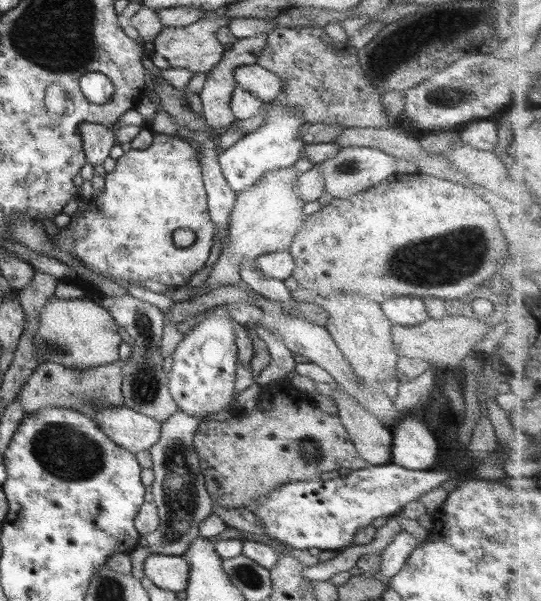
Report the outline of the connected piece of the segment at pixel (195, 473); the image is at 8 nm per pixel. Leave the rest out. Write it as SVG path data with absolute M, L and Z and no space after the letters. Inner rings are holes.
M177 411L161 422L161 436L148 450L153 464L154 481L150 486L153 503L160 514L157 530L147 533L150 554L181 555L199 534L199 524L213 512L214 502L205 486L193 439L199 419Z

